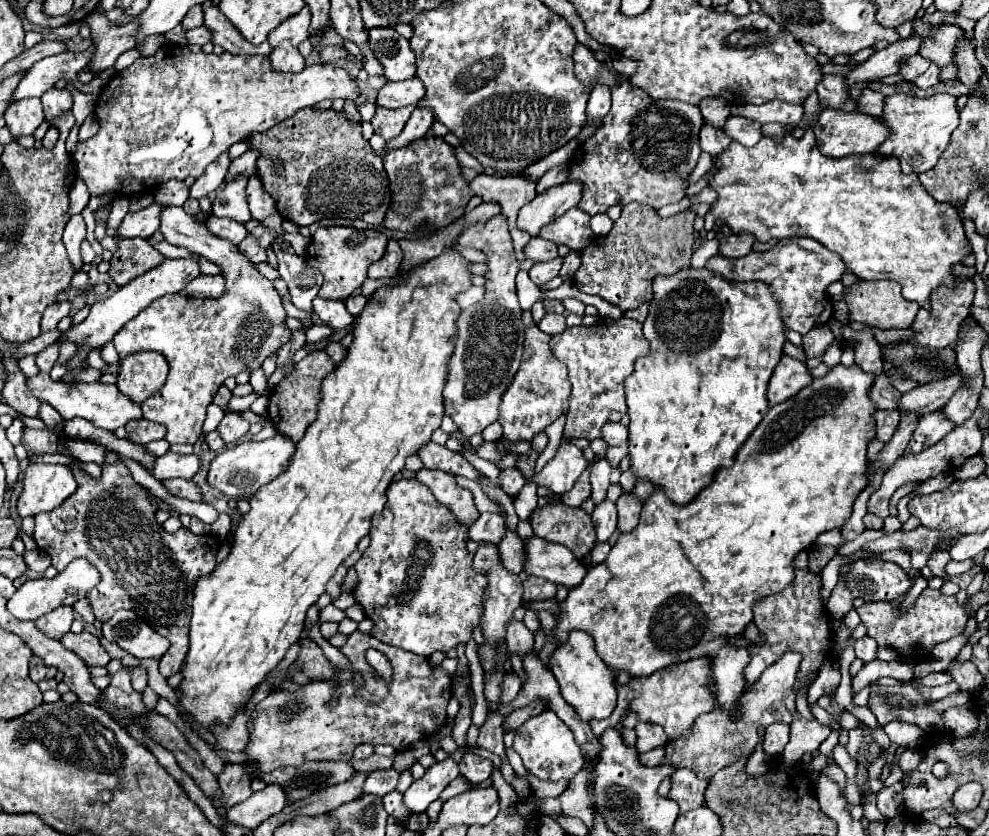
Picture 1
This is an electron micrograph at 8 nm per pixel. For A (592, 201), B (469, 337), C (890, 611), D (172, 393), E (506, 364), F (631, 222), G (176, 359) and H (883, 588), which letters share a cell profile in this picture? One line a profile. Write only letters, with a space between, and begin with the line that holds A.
A
B E
C
D G
F
H

